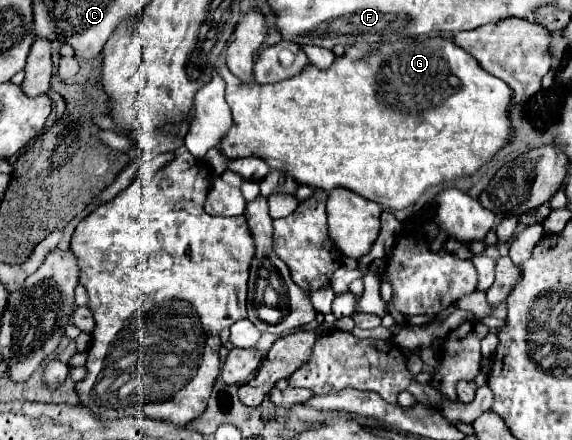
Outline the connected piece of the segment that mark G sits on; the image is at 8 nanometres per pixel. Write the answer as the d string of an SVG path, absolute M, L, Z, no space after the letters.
M411 36L411 38L405 38L405 40L393 42L391 46L389 44L377 44L375 50L361 52L361 56L367 56L367 58L357 58L357 56L349 56L349 54L345 54L341 58L335 58L331 68L327 68L327 70L319 70L317 66L307 64L301 74L297 74L289 80L283 80L283 82L275 82L275 84L257 84L257 82L243 84L227 70L227 66L223 66L223 80L227 82L227 102L229 102L231 112L233 112L233 126L229 128L227 136L221 142L221 152L227 158L257 156L257 158L263 158L273 170L285 170L299 184L309 184L309 186L321 188L325 192L329 192L337 186L343 186L343 188L349 188L349 190L361 194L367 200L373 200L373 202L381 204L383 208L403 210L403 208L413 206L429 186L439 184L441 180L443 182L445 180L457 180L461 176L475 174L499 150L503 150L505 146L511 144L513 128L511 128L511 118L509 116L511 116L511 104L513 104L513 90L503 80L499 80L495 76L489 76L475 62L473 56L469 56L465 50L461 50L451 40L445 40L445 38L415 40Z

